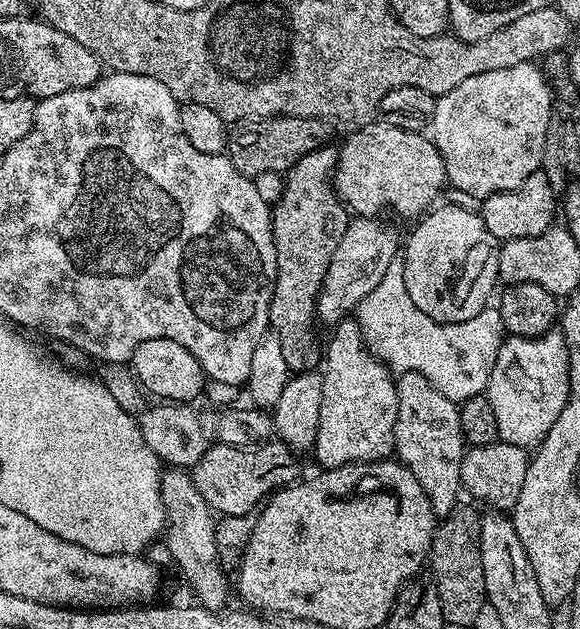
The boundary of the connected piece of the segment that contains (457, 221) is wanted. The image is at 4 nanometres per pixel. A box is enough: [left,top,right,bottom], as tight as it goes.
[404,202,500,324]

